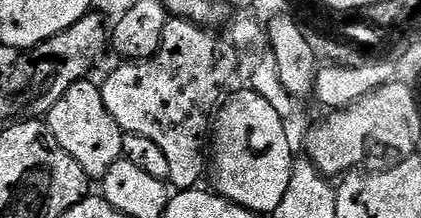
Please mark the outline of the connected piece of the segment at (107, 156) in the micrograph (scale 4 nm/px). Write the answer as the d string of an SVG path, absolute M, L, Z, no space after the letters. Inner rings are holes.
M86 80L71 84L71 88L63 92L63 100L59 100L55 108L51 108L47 121L55 140L59 140L59 148L75 156L79 168L83 168L90 180L100 180L107 176L107 168L111 168L111 164L122 158L123 131L119 128L115 116L107 112L101 87L96 81L93 83L93 80Z

